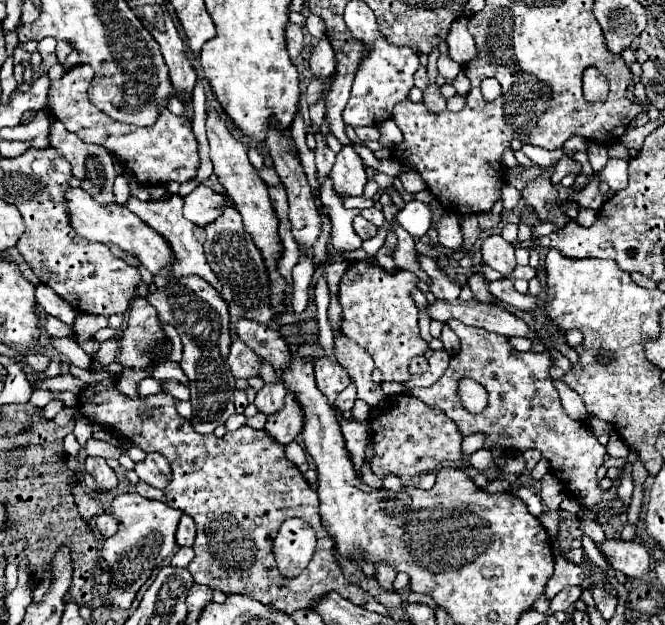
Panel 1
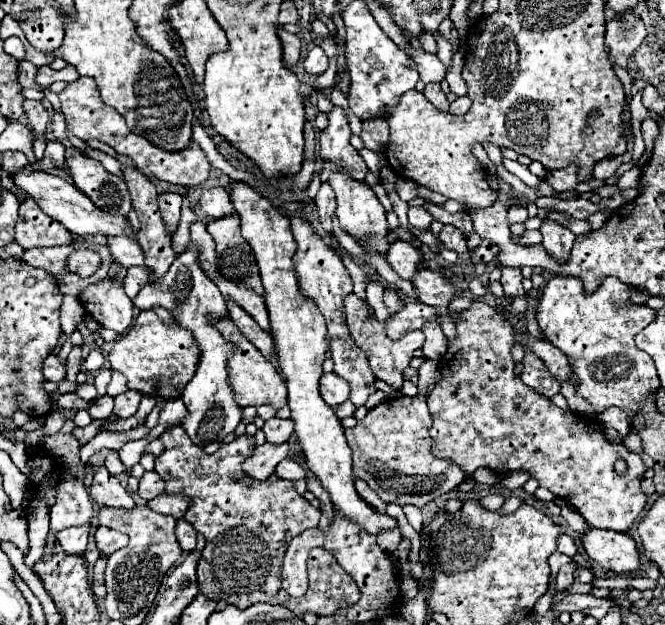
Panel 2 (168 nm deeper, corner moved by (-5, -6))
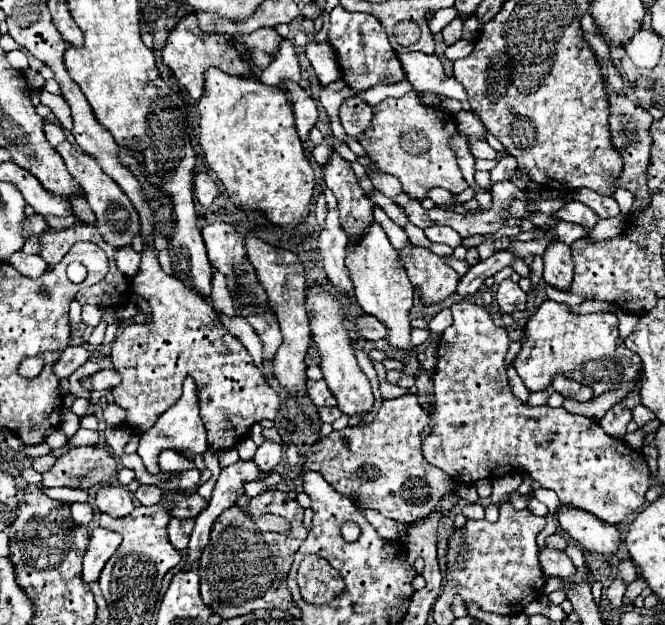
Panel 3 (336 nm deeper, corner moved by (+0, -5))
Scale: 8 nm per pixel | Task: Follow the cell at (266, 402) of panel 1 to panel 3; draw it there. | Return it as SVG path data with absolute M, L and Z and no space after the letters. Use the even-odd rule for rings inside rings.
M264 441L254 455L254 463L256 467L260 467L262 473L270 473L280 463L280 459L282 459L282 445L270 441Z

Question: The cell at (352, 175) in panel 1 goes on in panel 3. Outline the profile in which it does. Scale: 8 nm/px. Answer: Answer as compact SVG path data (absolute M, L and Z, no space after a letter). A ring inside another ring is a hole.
M374 223L356 245L348 245L346 267L354 281L356 299L360 303L360 307L364 309L364 313L380 319L388 327L386 343L392 349L406 353L406 359L402 361L404 363L402 371L416 377L420 373L420 363L418 363L418 355L414 353L414 345L410 341L412 327L410 327L410 319L408 319L412 299L414 299L414 287L408 281L406 271L398 265L398 253L388 243L388 237L384 235L384 229L378 223Z

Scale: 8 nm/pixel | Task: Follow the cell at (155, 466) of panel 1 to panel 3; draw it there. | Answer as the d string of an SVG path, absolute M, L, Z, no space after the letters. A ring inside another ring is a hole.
M140 485L134 495L136 495L138 503L142 503L142 505L156 505L162 499L164 491L158 489L156 485Z

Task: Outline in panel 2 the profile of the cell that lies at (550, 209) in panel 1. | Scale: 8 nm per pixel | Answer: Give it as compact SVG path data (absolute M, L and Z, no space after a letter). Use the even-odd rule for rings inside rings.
M543 220L541 224L541 234L543 234L543 246L545 250L559 262L569 258L569 250L575 242L575 234L559 224L557 220Z

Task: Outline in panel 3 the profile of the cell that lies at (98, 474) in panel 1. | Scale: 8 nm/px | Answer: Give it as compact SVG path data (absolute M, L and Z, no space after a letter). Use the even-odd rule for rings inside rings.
M118 485L100 487L100 491L96 495L96 505L102 513L106 513L114 519L130 515L136 507L132 501L132 493L124 487L118 487Z

